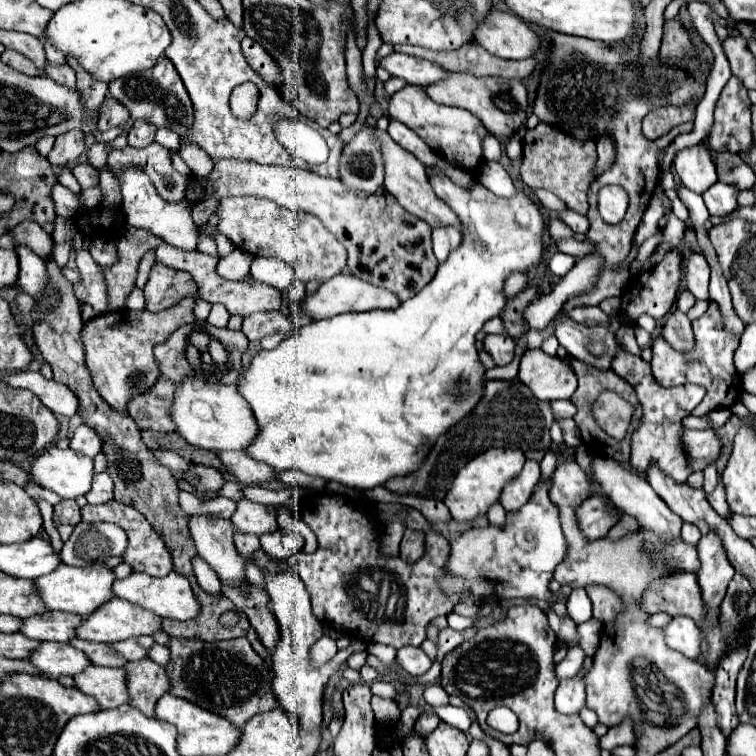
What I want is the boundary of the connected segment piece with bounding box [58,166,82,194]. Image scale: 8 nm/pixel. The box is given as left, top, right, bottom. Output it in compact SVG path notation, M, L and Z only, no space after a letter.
M64 166L64 168L60 168L60 174L58 174L58 182L60 184L64 184L66 188L70 188L72 192L76 192L76 194L80 194L80 184L76 182L76 178L74 178L74 174L72 174L72 168L70 166Z

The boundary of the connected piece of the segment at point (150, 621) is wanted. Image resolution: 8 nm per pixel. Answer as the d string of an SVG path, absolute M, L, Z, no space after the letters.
M112 598L108 606L102 606L96 610L96 614L90 614L84 618L78 638L92 640L92 642L120 642L126 638L138 638L138 636L152 636L162 626L162 618L142 610L140 606L134 606L132 602Z

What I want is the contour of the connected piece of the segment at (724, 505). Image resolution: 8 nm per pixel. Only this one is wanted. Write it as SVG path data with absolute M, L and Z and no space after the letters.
M720 482L720 484L716 486L716 490L708 496L708 502L710 502L710 506L712 506L722 518L728 520L728 516L732 514L732 510L730 510L730 506L728 506L728 502L726 502L726 492L724 492L724 484L722 484L722 482Z

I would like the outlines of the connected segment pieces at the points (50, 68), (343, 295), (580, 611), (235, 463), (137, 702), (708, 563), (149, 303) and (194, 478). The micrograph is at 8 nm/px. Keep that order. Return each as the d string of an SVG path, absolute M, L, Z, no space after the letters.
M46 62L46 74L52 78L52 80L56 80L56 82L60 82L62 86L68 86L68 88L76 88L76 74L74 74L74 70L68 66L68 64L60 64L60 66L56 66L56 64L50 64L50 62Z
M336 274L334 278L330 278L328 282L324 282L314 294L310 294L304 304L302 304L302 312L306 316L310 316L312 320L322 320L322 318L332 318L344 312L364 312L364 310L396 310L400 306L400 298L396 294L392 294L386 288L378 288L372 286L352 274Z
M582 588L572 590L572 594L570 594L568 600L566 600L566 608L568 608L570 618L572 618L576 624L582 624L582 622L586 622L586 620L592 616L592 606L590 606L588 594L586 594Z
M218 452L218 456L222 458L222 464L228 466L228 474L248 486L274 480L274 470L268 464L250 458L246 452Z
M144 658L144 662L130 662L124 666L128 674L130 704L146 716L154 716L156 702L170 690L170 678L166 670Z
M716 532L704 534L698 542L698 556L702 562L702 568L698 570L698 584L702 588L702 598L708 608L708 620L716 624L720 616L720 602L726 594L728 582L734 576L734 568L726 558L722 540Z
M152 266L150 280L144 288L146 310L166 310L186 296L196 296L196 292L198 288L192 282L192 276L178 270L168 270L168 266Z
M194 466L186 472L186 482L190 482L200 492L216 492L226 482L224 476L216 468L208 466Z

